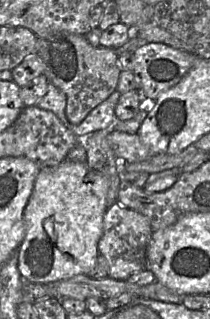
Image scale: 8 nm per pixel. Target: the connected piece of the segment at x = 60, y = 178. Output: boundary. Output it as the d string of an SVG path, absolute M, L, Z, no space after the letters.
M65 159L51 168L41 168L25 209L25 237L17 249L18 269L24 280L34 284L50 284L76 275L88 275L95 269L99 255L98 242L103 234L103 218L107 207L108 180L91 169L87 162Z

